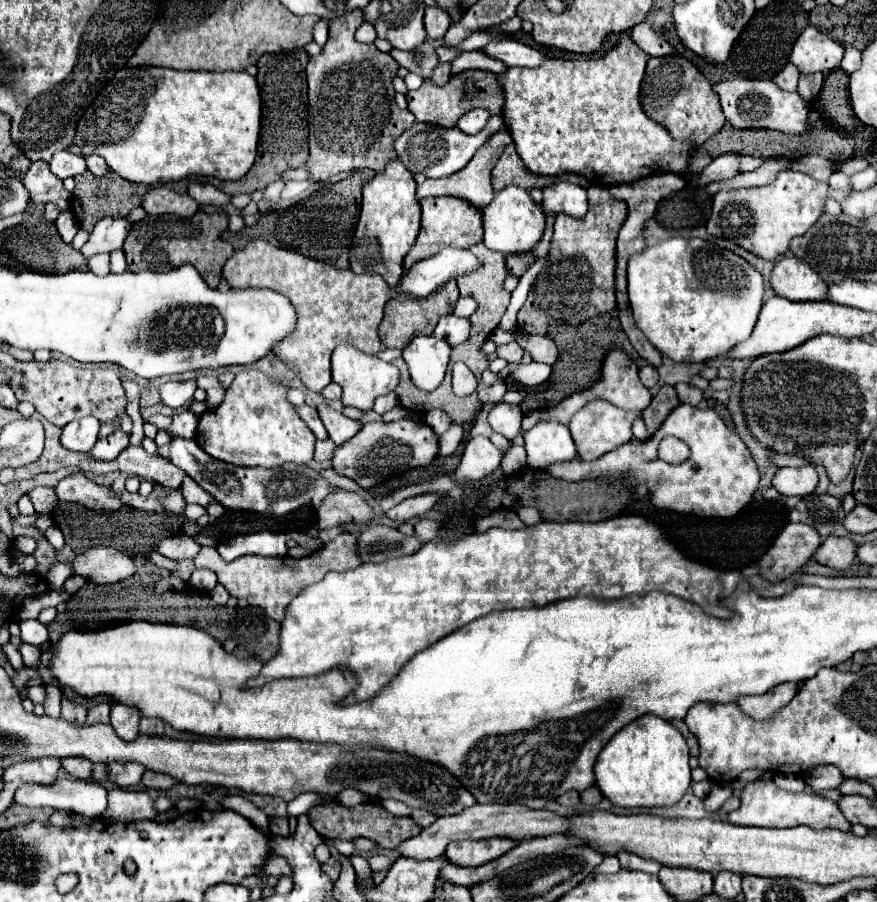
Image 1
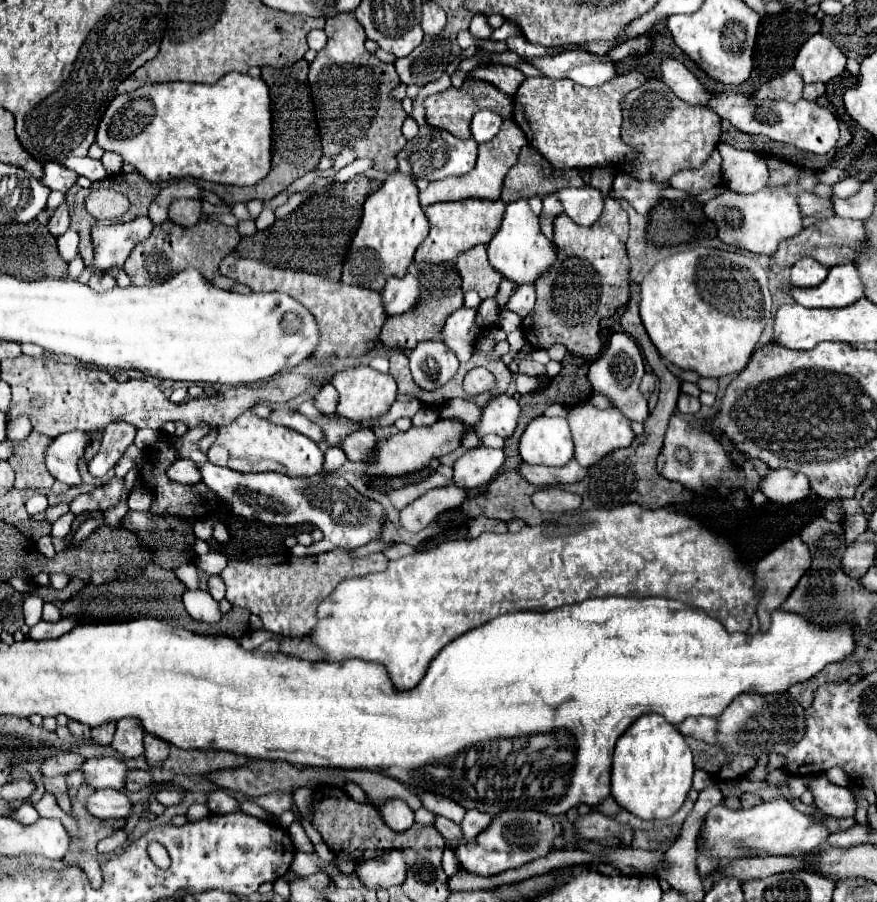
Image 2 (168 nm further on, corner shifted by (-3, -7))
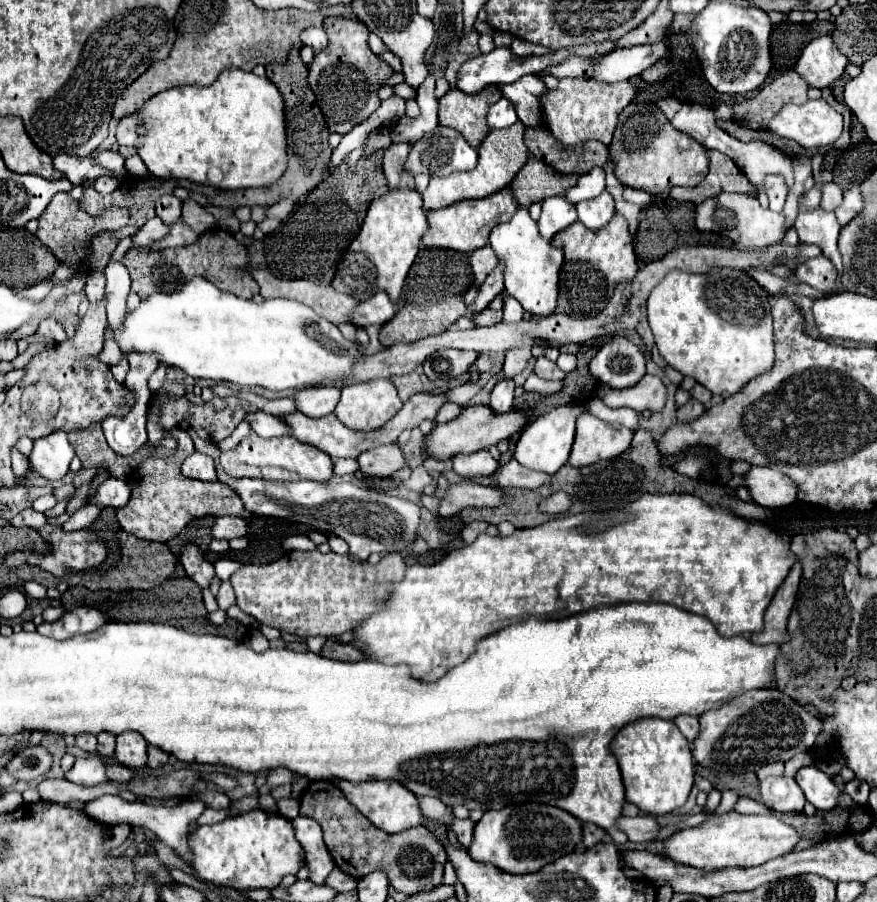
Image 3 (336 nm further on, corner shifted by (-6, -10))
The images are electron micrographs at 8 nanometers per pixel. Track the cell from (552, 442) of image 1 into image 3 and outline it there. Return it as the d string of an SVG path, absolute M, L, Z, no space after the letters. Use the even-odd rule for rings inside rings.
M568 404L568 406L554 408L544 416L538 416L530 426L522 430L522 436L516 444L514 458L526 468L540 470L546 474L556 474L568 462L568 456L574 444L574 422L582 412L586 412L586 406Z

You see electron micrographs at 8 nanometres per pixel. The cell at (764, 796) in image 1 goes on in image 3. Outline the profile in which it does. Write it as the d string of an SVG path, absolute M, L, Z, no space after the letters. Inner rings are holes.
M736 810L724 812L724 814L712 814L708 820L704 820L700 826L686 828L676 832L664 842L664 854L672 858L678 864L686 866L698 866L702 870L720 870L730 866L758 866L768 860L786 856L796 848L796 844L802 840L802 836L796 832L794 826L782 822L780 818L774 818L770 814L758 814L758 816L744 816Z

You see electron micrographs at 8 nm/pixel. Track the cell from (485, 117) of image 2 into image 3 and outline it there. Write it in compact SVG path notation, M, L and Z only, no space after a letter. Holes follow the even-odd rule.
M500 98L498 104L490 106L486 120L488 120L488 128L500 130L500 128L508 128L508 126L512 126L512 124L518 120L518 116L516 116L514 106L512 106L506 98Z

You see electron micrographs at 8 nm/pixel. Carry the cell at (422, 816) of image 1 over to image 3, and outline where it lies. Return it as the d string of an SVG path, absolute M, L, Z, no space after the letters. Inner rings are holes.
M468 818L468 820L454 820L452 826L450 826L450 830L456 834L458 842L460 842L464 848L470 846L470 842L472 842L472 830L474 830L474 822L472 822L470 818Z

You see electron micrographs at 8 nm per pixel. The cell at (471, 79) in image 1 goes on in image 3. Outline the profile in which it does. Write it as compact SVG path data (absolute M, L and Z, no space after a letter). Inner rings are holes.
M488 86L478 94L464 94L462 90L452 88L440 98L438 120L442 126L458 130L472 148L478 148L490 132L486 126L486 112L500 98L502 92L498 86Z

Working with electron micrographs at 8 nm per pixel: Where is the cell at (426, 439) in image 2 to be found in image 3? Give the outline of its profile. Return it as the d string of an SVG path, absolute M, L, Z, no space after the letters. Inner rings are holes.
M468 406L468 408L462 408L458 418L446 424L436 424L434 430L424 436L424 450L430 458L436 458L436 460L448 460L464 452L476 452L492 444L498 444L500 440L510 438L514 432L520 432L526 424L526 418L528 414L518 410L512 410L508 414L496 414L488 406Z

